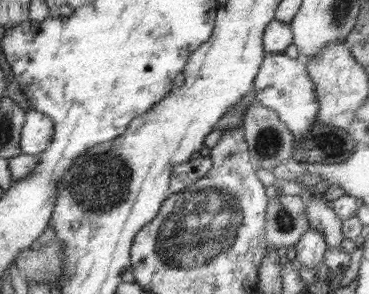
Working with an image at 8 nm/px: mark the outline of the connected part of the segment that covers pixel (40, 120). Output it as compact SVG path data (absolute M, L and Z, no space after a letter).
M31 107L25 114L25 125L20 132L22 154L39 158L51 145L54 137L55 123L52 118Z

